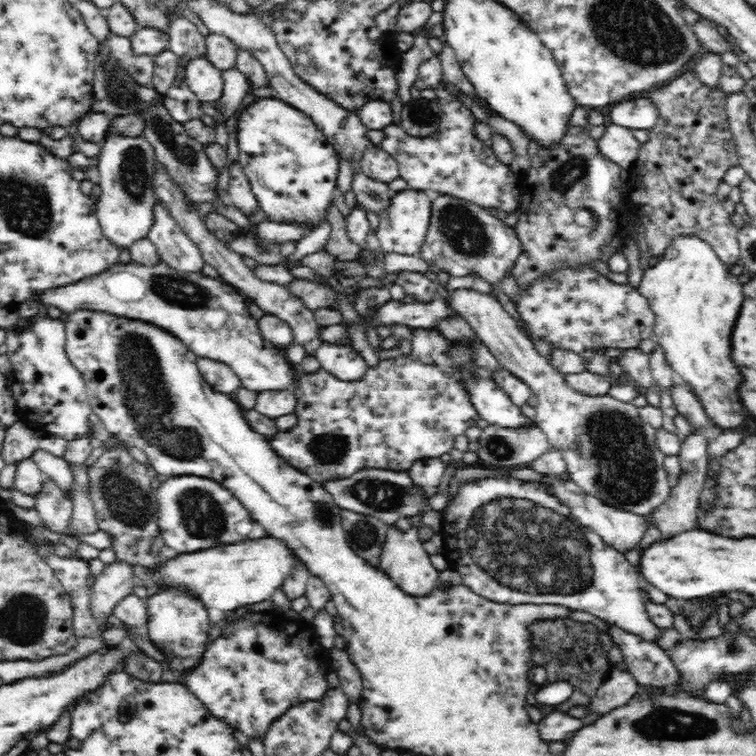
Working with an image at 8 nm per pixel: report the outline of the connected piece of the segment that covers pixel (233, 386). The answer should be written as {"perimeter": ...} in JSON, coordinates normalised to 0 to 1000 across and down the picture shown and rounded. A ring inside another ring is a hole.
{"perimeter":[[[263,472],[262,487],[278,511],[288,519],[306,522],[319,511],[319,503],[304,483],[275,472]]]}

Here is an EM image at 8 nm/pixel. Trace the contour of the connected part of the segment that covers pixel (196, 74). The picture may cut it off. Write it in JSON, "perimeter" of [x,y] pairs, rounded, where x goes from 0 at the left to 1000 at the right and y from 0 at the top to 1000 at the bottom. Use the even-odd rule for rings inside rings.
{"perimeter":[[[272,73],[251,77],[245,87],[243,108],[263,130],[265,135],[283,138],[296,114],[292,93]]]}

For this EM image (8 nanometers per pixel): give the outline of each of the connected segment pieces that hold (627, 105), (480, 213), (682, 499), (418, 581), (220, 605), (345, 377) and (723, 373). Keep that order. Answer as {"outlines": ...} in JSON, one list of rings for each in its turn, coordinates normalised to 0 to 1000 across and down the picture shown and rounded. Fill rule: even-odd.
{"outlines":[[[[860,128],[828,130],[825,134],[813,138],[812,143],[807,146],[807,153],[813,164],[833,171],[857,172],[870,163],[873,147]]],[[[565,254],[569,259],[569,283],[562,319],[556,331],[557,341],[563,347],[577,347],[583,357],[602,365],[626,364],[635,365],[646,373],[646,377],[660,373],[669,360],[675,360],[676,349],[688,335],[688,324],[676,302],[655,286],[648,284],[646,276],[626,270],[622,265],[614,265],[598,257],[585,254]]],[[[919,570],[911,573],[911,577],[901,585],[899,598],[896,601],[901,614],[897,640],[888,647],[885,657],[857,680],[857,687],[862,689],[868,705],[874,704],[876,709],[889,709],[889,705],[899,700],[914,700],[922,696],[922,653],[927,647],[935,618],[935,587],[934,575]]],[[[553,693],[532,704],[526,697],[516,696],[512,704],[513,709],[511,709],[501,753],[541,787],[566,788],[571,786],[582,775],[579,765],[583,757],[575,751],[573,738],[556,717]]],[[[353,706],[352,709],[341,709],[341,712],[320,712],[320,714],[307,716],[307,720],[291,720],[283,721],[280,725],[272,725],[270,728],[238,733],[233,739],[228,739],[226,743],[222,743],[222,747],[212,751],[216,758],[216,767],[209,770],[209,772],[214,772],[214,770],[221,770],[221,772],[231,772],[231,775],[247,775],[247,778],[253,778],[254,782],[259,782],[262,787],[266,788],[266,794],[271,798],[274,803],[283,803],[290,806],[291,808],[317,808],[320,803],[324,803],[328,799],[344,798],[345,795],[352,795],[358,792],[360,786],[365,783],[365,780],[370,779],[370,775],[380,766],[381,762],[385,762],[389,755],[392,755],[392,750],[405,750],[402,741],[398,741],[390,728],[382,722],[382,718],[374,712],[366,712],[365,709],[357,709]]],[[[427,452],[421,460],[418,474],[425,485],[452,504],[467,504],[481,497],[484,475],[466,458]]],[[[894,308],[877,328],[870,347],[851,358],[844,378],[866,413],[864,448],[880,463],[896,503],[918,513],[934,538],[934,546],[950,563],[962,567],[979,563],[984,558],[984,545],[979,534],[974,534],[974,524],[968,524],[968,513],[974,513],[974,487],[963,481],[963,434],[968,431],[968,418],[974,418],[981,392],[976,365],[968,362],[964,351],[954,344],[935,317],[921,308]]]]}

